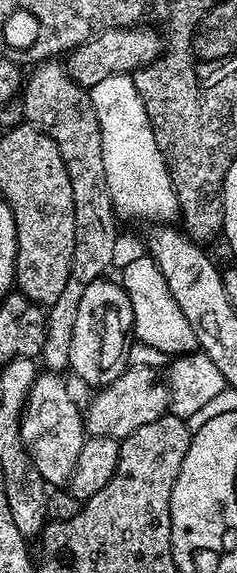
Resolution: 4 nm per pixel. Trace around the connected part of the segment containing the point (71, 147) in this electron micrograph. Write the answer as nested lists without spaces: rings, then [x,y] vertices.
[[[55,59],[36,64],[30,73],[21,89],[22,120],[42,129],[51,136],[53,143],[57,143],[61,159],[69,171],[69,183],[73,183],[75,250],[71,260],[69,283],[65,283],[65,291],[61,291],[57,303],[53,303],[46,310],[47,338],[41,354],[42,364],[44,361],[48,370],[63,371],[70,366],[69,339],[73,339],[73,322],[84,289],[89,283],[100,280],[106,274],[103,272],[110,267],[111,260],[115,257],[115,240],[119,237],[119,229],[115,226],[117,210],[111,201],[105,179],[101,131],[97,123],[97,111],[93,111],[90,92],[71,78],[66,64]]]

